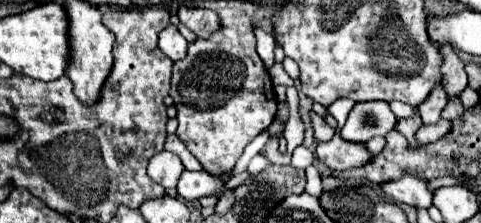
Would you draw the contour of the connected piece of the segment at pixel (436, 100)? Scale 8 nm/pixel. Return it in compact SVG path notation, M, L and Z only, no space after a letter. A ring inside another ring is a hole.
M437 86L431 96L427 98L427 102L423 102L419 106L419 114L423 118L423 124L437 124L441 120L441 110L447 106L447 96L443 92L441 86Z

